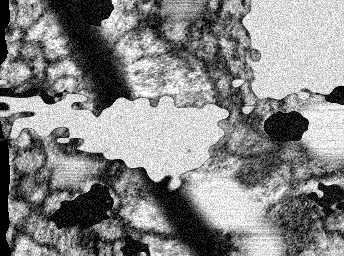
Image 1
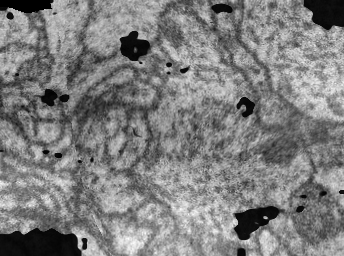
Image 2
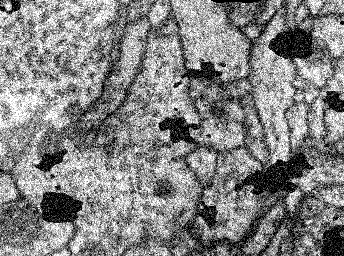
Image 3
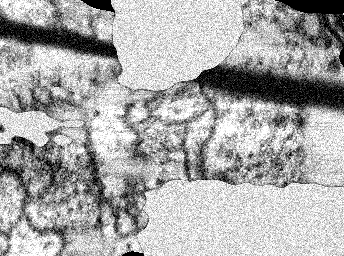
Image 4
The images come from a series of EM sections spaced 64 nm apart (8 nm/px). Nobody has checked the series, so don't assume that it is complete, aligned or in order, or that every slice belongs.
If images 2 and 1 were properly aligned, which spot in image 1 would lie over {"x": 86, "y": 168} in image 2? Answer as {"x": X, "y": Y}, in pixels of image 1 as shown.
{"x": 125, "y": 182}

